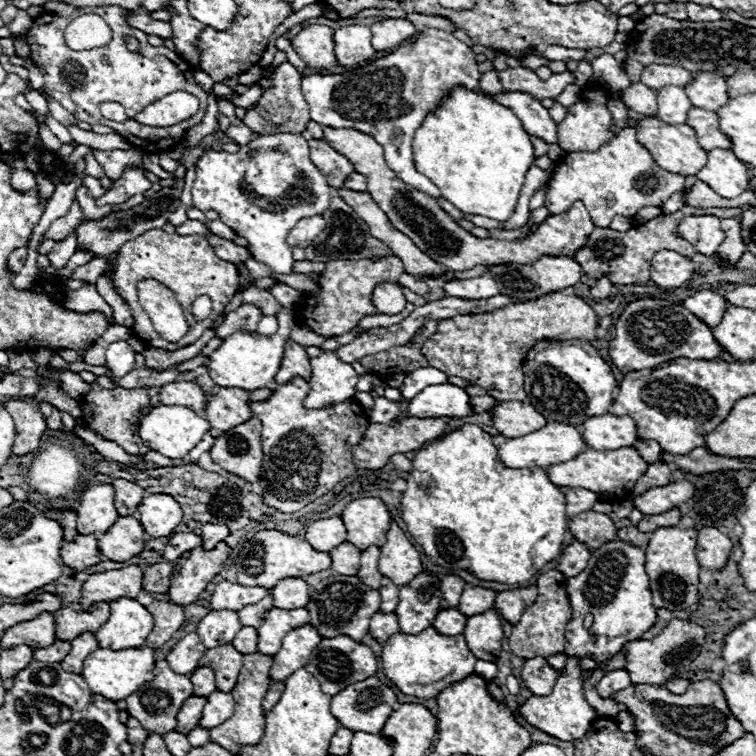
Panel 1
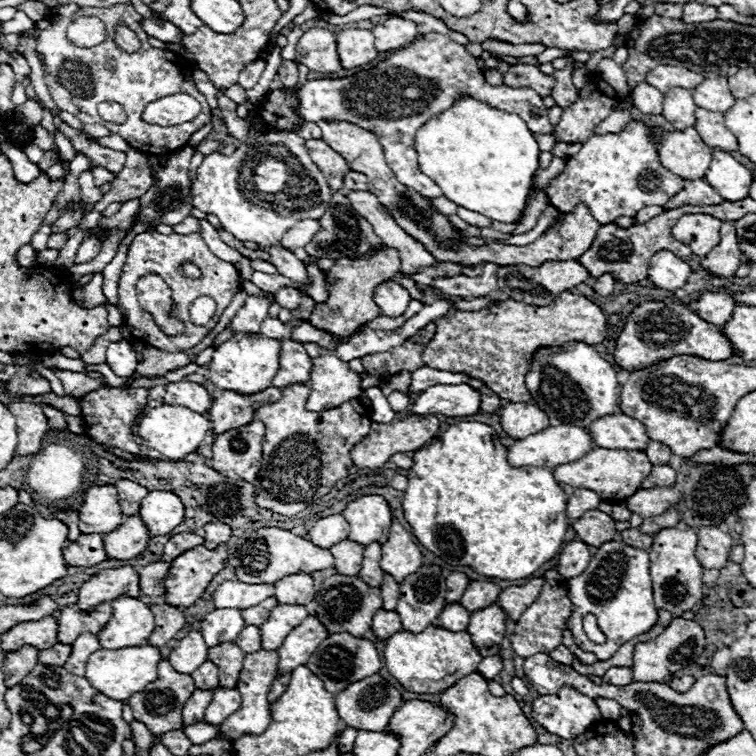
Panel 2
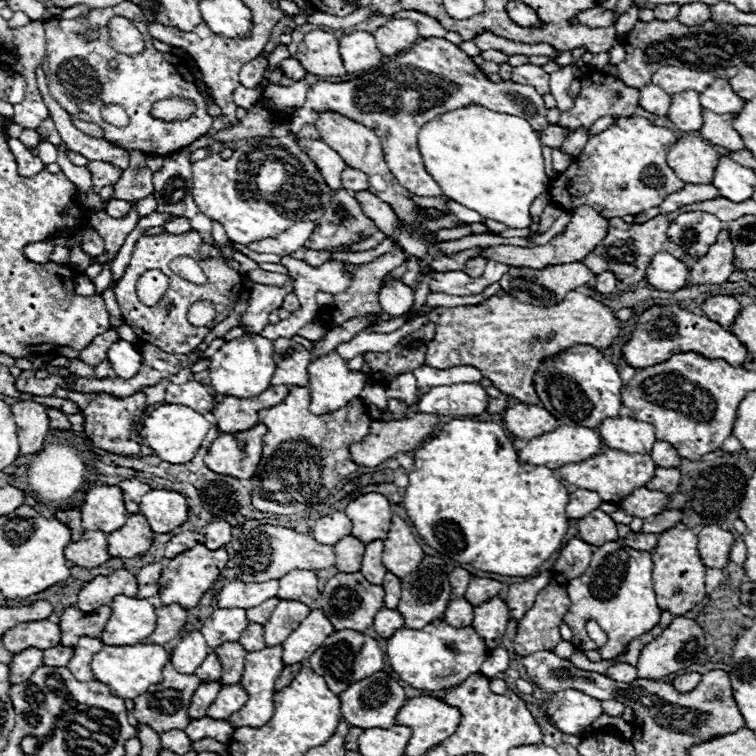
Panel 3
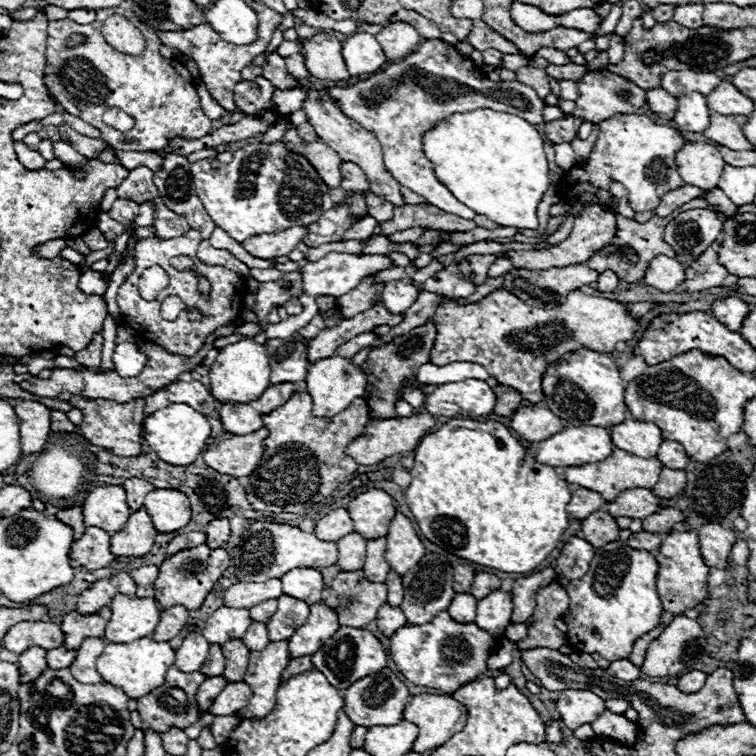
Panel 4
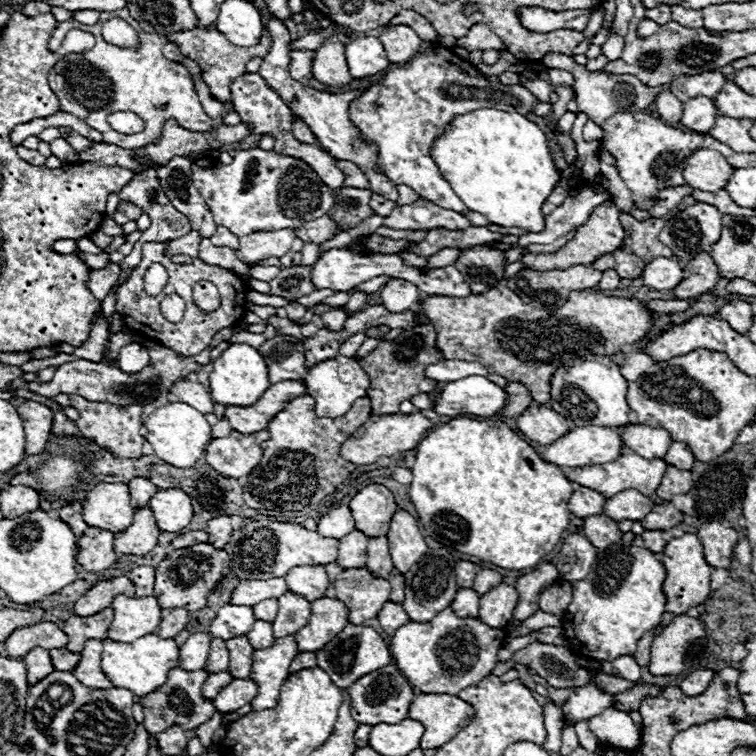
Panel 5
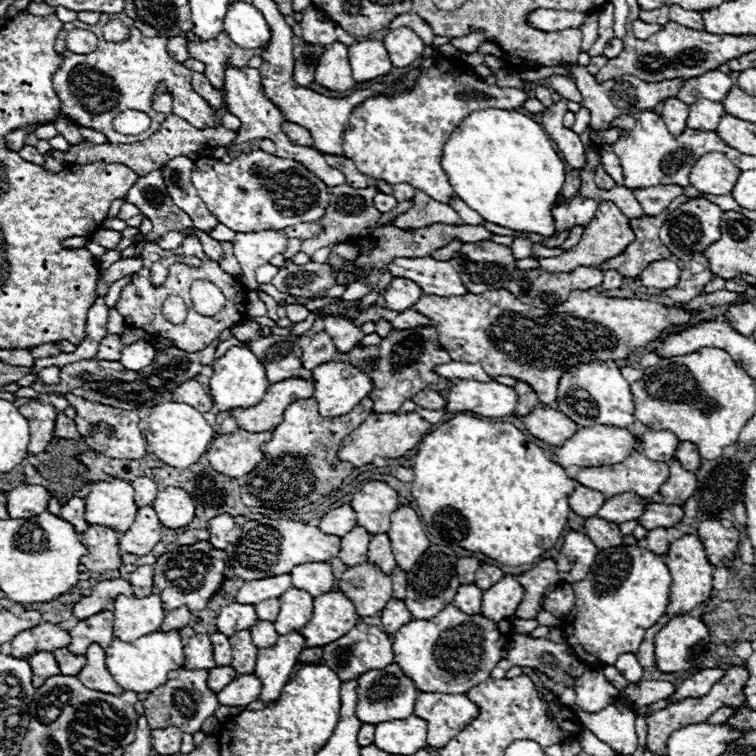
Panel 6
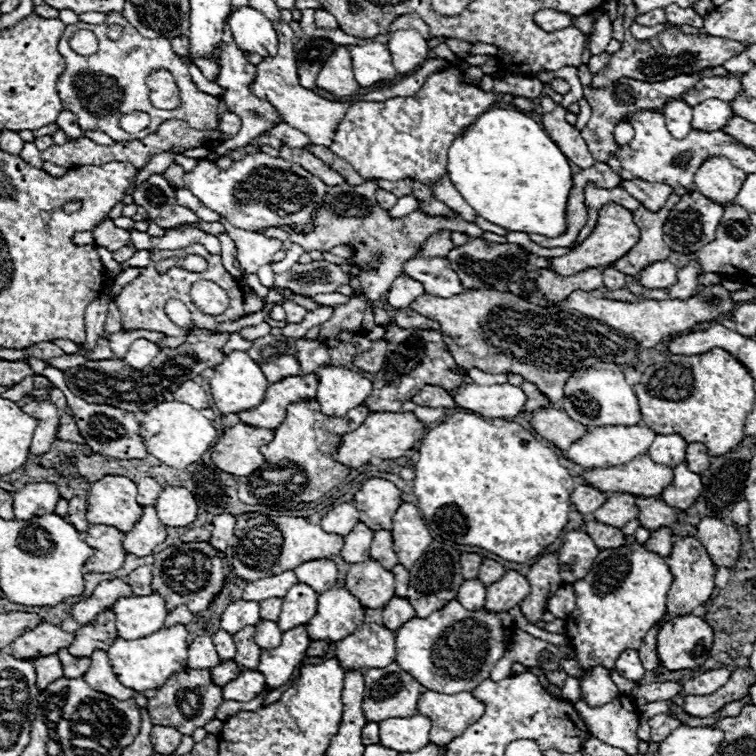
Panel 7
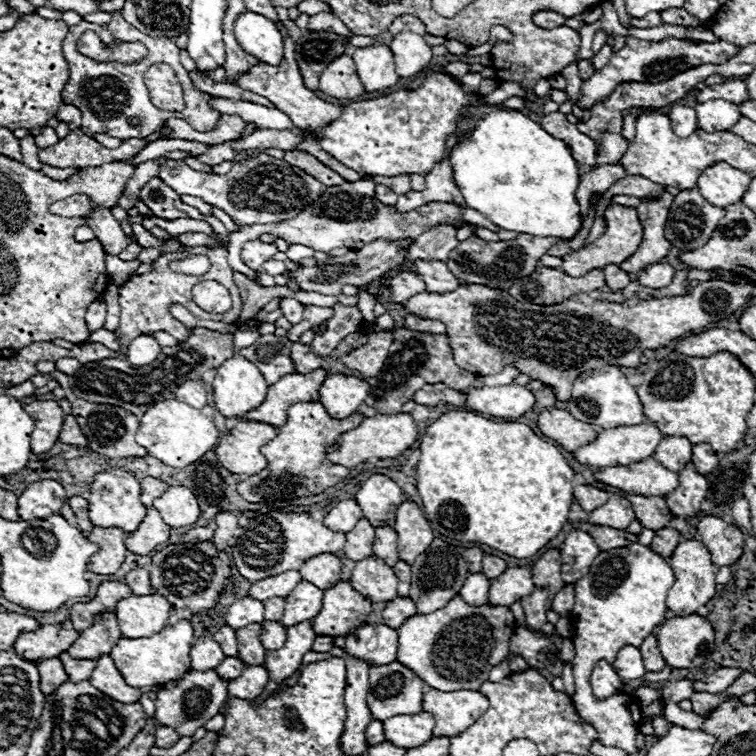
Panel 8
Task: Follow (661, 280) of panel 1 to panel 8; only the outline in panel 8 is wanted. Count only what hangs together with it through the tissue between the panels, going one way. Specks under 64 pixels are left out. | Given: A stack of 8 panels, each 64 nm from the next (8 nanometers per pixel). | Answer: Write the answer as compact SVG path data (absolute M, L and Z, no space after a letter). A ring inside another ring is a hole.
M656 262L638 272L638 282L646 288L664 288L664 286L672 284L674 274L676 274L676 270L670 264Z

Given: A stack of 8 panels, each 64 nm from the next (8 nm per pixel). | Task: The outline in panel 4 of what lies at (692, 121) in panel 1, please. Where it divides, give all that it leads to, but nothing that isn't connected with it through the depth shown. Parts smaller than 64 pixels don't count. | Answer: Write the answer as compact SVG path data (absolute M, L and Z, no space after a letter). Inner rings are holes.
M712 112L710 114L710 126L704 130L704 136L720 146L726 146L730 150L754 150L754 146L744 138L738 118L736 116L722 116Z

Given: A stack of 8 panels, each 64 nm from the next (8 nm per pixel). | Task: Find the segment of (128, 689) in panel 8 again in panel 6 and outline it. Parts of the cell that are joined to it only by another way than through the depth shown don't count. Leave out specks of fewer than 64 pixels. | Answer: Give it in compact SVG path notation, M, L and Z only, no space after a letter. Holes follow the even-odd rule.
M90 644L84 656L86 656L86 664L80 670L80 674L76 674L80 678L80 682L84 682L84 686L88 686L92 690L104 690L108 694L120 694L122 688L116 686L114 678L106 670L104 648L98 644Z

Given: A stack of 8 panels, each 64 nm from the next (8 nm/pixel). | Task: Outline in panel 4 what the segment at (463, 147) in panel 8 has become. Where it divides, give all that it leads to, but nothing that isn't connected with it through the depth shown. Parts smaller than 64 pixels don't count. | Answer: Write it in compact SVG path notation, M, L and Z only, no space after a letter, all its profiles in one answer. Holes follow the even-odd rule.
M488 108L450 114L422 136L422 148L432 162L436 178L476 214L512 226L538 226L536 206L550 186L544 140L540 132L520 116Z

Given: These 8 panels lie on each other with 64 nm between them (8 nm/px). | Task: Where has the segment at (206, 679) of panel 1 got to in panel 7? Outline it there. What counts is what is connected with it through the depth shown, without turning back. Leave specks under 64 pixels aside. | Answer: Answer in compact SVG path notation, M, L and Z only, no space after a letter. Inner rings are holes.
M218 630L218 632L212 636L212 642L216 644L216 652L218 652L220 662L226 662L226 660L232 660L232 658L234 658L236 646L234 646L232 634L228 634L226 630Z

